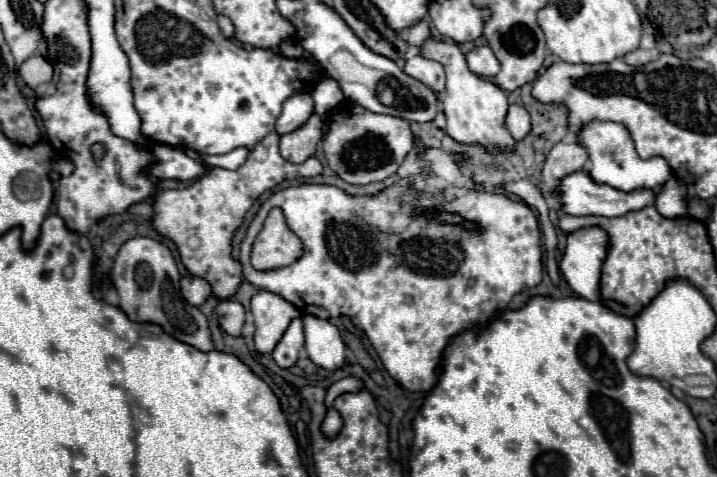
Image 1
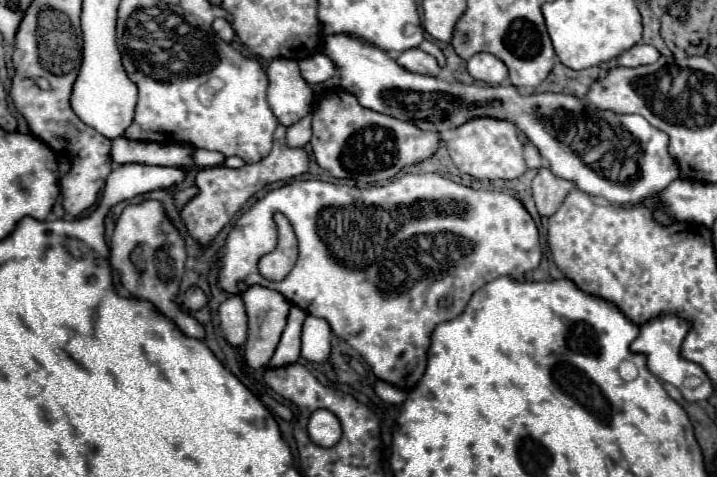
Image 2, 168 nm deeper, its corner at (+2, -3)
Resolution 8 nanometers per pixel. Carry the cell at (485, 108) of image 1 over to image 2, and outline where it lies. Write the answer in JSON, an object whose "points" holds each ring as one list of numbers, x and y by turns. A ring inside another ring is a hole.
{"points":[[472,119,462,127,454,129,454,139,446,141,448,153,460,173,476,179,518,179,528,167,522,157,522,141,518,139,518,129,510,121,498,119]]}

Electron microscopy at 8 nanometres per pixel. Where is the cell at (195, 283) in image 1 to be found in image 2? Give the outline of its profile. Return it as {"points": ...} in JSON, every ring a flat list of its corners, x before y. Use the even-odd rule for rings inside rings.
{"points":[[190,287,186,293,184,293,184,307,190,309,190,311,198,311,206,305,206,295,200,287]]}

